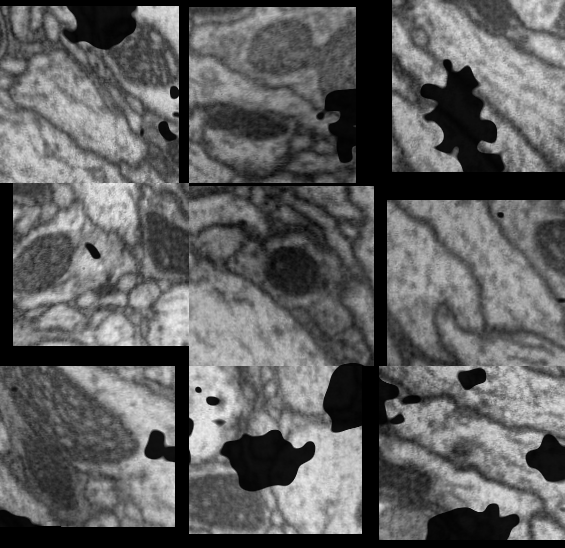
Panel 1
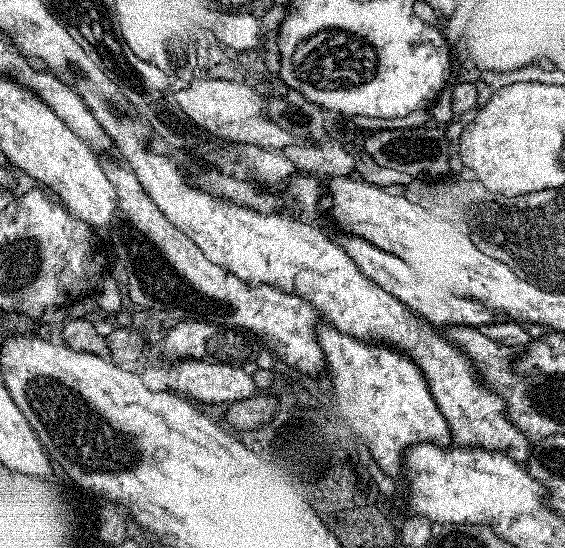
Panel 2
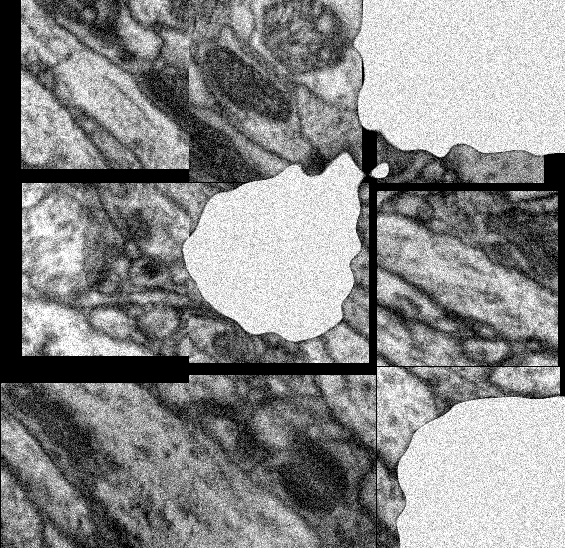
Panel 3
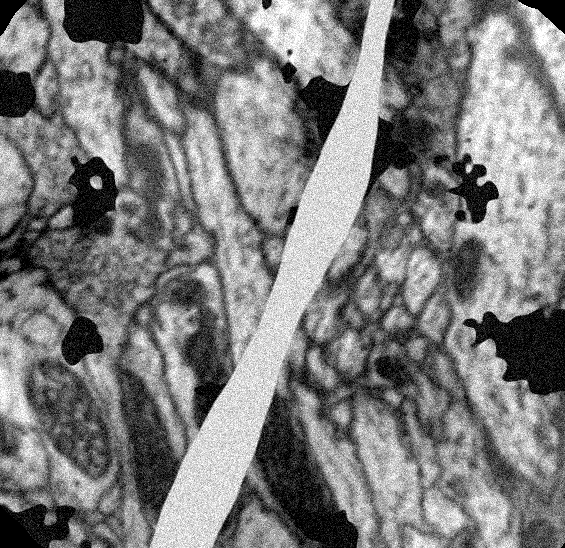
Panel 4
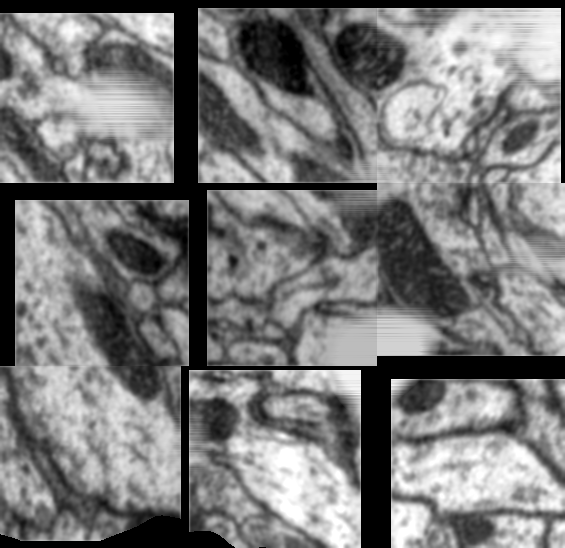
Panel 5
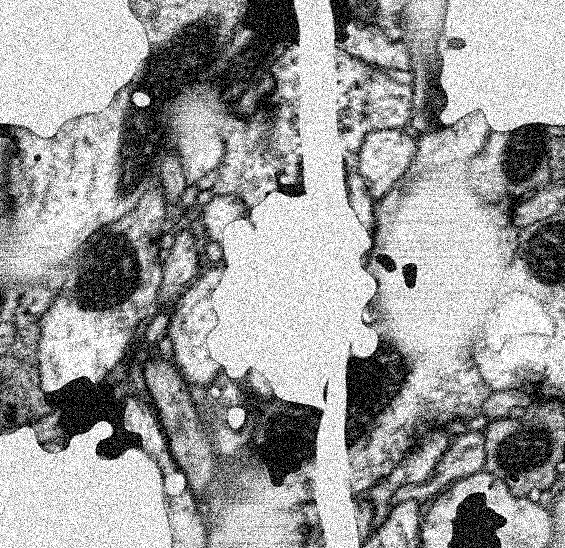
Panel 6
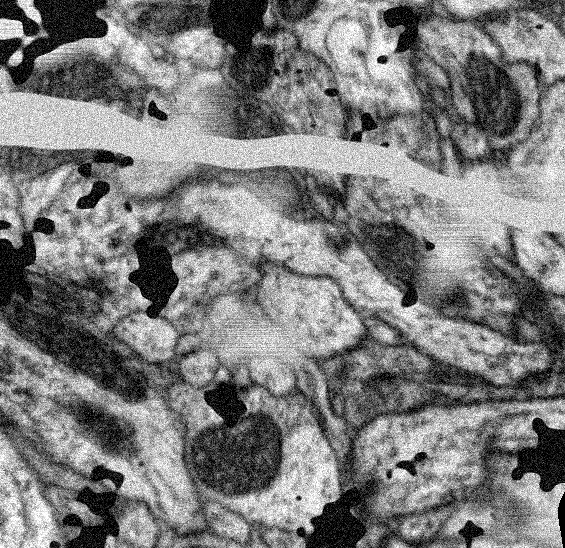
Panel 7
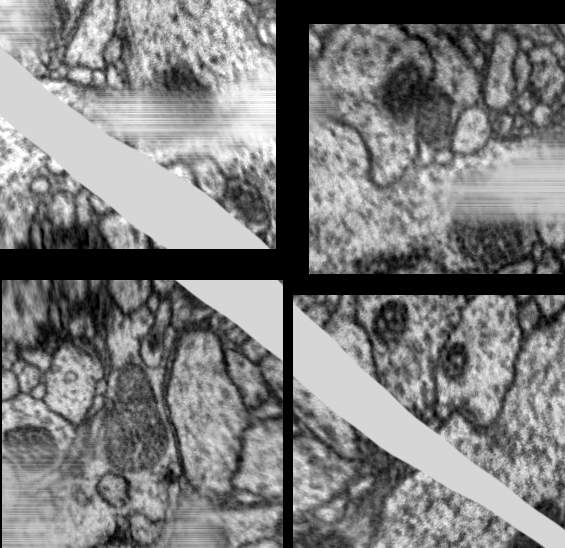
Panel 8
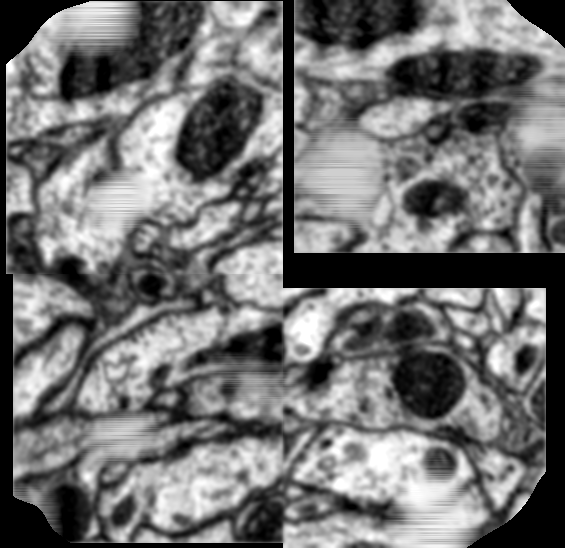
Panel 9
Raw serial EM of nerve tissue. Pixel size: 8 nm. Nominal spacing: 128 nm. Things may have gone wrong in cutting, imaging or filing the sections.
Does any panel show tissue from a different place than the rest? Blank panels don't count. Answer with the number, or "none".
8

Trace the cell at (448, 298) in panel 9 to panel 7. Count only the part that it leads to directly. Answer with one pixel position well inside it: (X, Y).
(161, 168)

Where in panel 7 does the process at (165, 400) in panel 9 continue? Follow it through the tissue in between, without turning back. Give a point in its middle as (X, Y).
(527, 331)

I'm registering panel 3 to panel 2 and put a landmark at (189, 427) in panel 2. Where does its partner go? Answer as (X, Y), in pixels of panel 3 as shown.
(190, 452)

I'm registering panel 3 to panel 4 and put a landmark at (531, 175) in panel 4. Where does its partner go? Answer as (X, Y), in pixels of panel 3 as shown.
(188, 540)

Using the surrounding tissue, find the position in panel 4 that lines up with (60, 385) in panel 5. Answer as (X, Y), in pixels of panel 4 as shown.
(527, 283)

